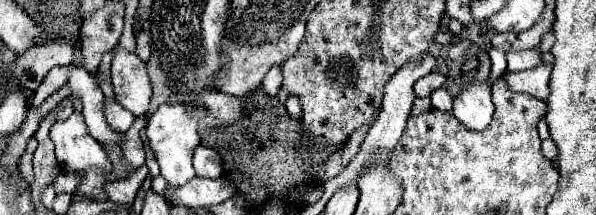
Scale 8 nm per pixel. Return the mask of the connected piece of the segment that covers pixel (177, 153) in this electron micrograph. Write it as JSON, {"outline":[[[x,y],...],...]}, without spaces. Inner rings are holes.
{"outline":[[[165,103],[153,113],[153,117],[147,123],[149,143],[151,143],[151,149],[157,157],[157,161],[159,161],[161,175],[173,187],[181,187],[195,177],[195,169],[191,165],[191,155],[201,141],[197,135],[197,127],[205,115],[207,115],[205,107],[185,107],[179,103],[177,105]]]}

